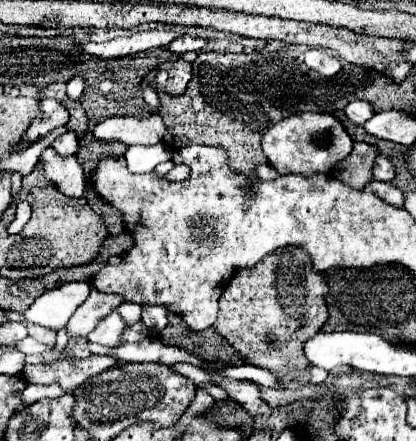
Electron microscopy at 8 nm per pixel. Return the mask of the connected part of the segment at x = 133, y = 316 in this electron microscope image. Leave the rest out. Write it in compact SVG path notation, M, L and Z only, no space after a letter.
M124 302L118 308L117 312L127 325L133 325L141 321L142 308L143 307L141 305L130 302Z

